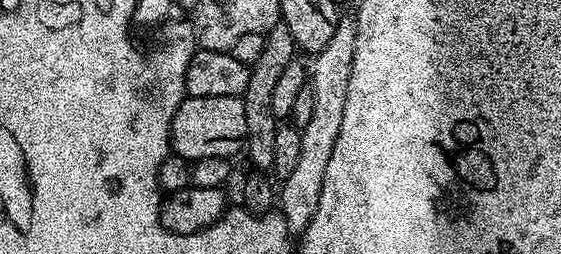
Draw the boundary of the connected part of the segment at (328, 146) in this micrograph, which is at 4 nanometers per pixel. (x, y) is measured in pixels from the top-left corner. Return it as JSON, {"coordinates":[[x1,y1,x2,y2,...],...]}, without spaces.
{"coordinates":[[352,16,341,17,340,22,334,28,334,36,330,36,330,44,322,48,310,62,310,85,314,92,314,116,300,130,302,140,302,152,298,156,298,165,290,176,282,179,282,185,278,190,278,210,283,214,289,231,299,236,310,224,314,212,318,210,318,196,322,196,322,180,326,180,326,164,330,164,330,155,334,152,334,144,338,141,338,131,342,129,342,115,346,109,346,91,350,89,350,72,354,64,354,52,356,51,356,19]]}

